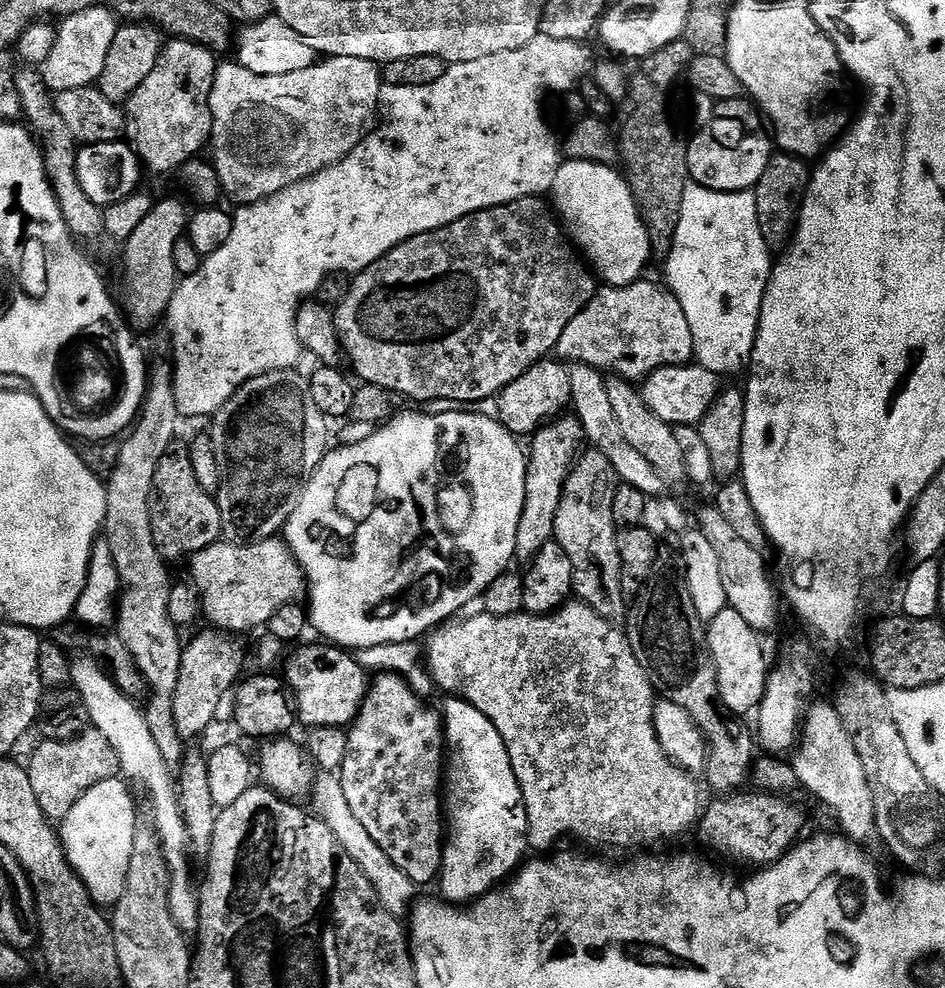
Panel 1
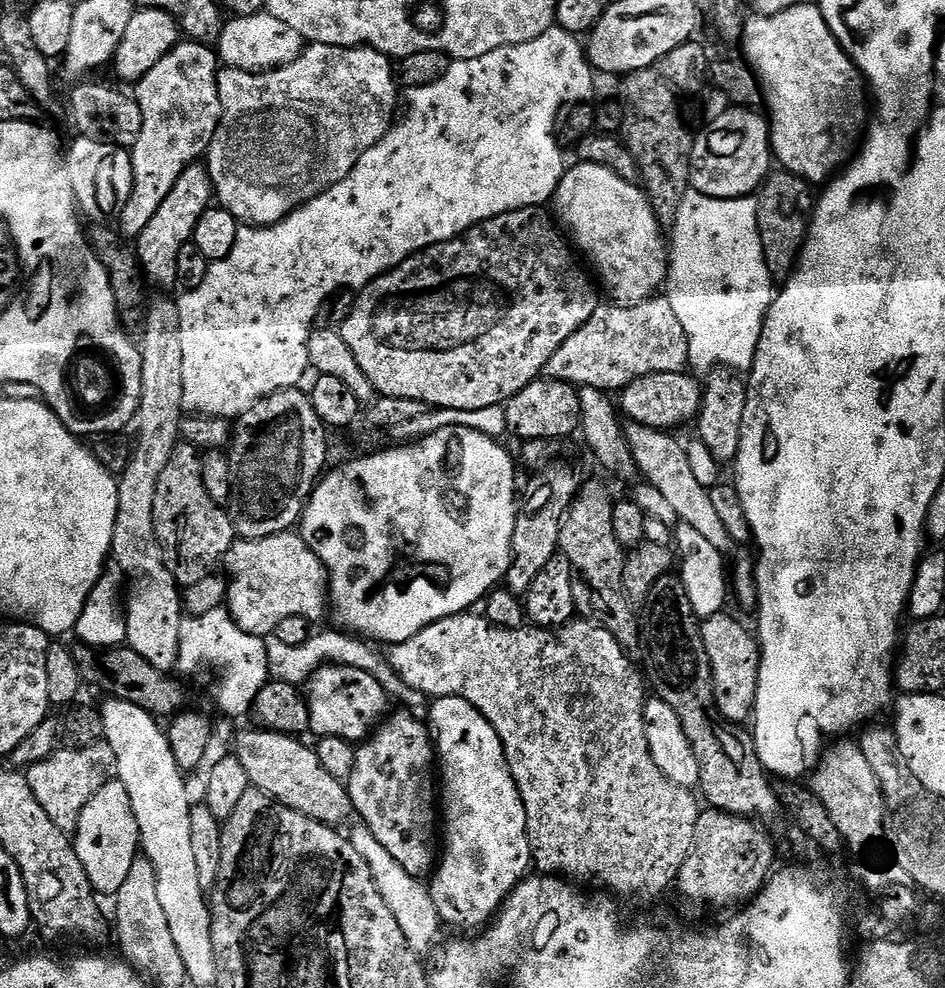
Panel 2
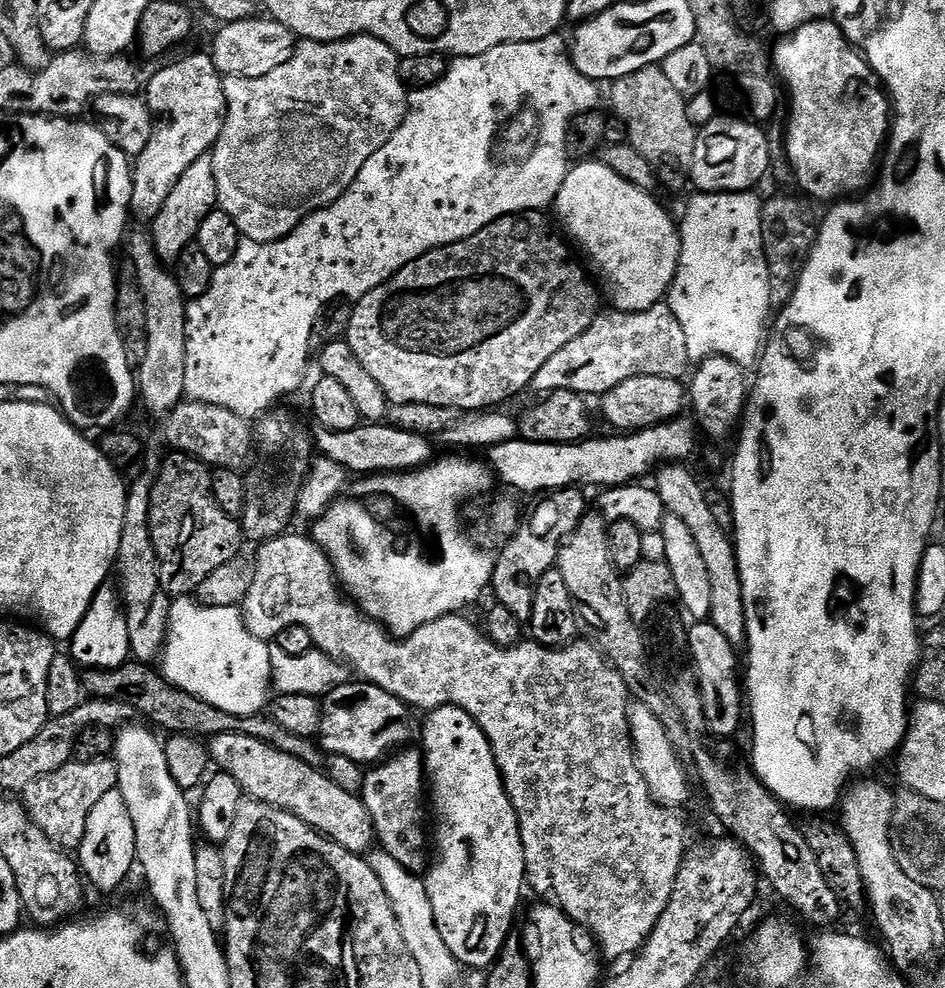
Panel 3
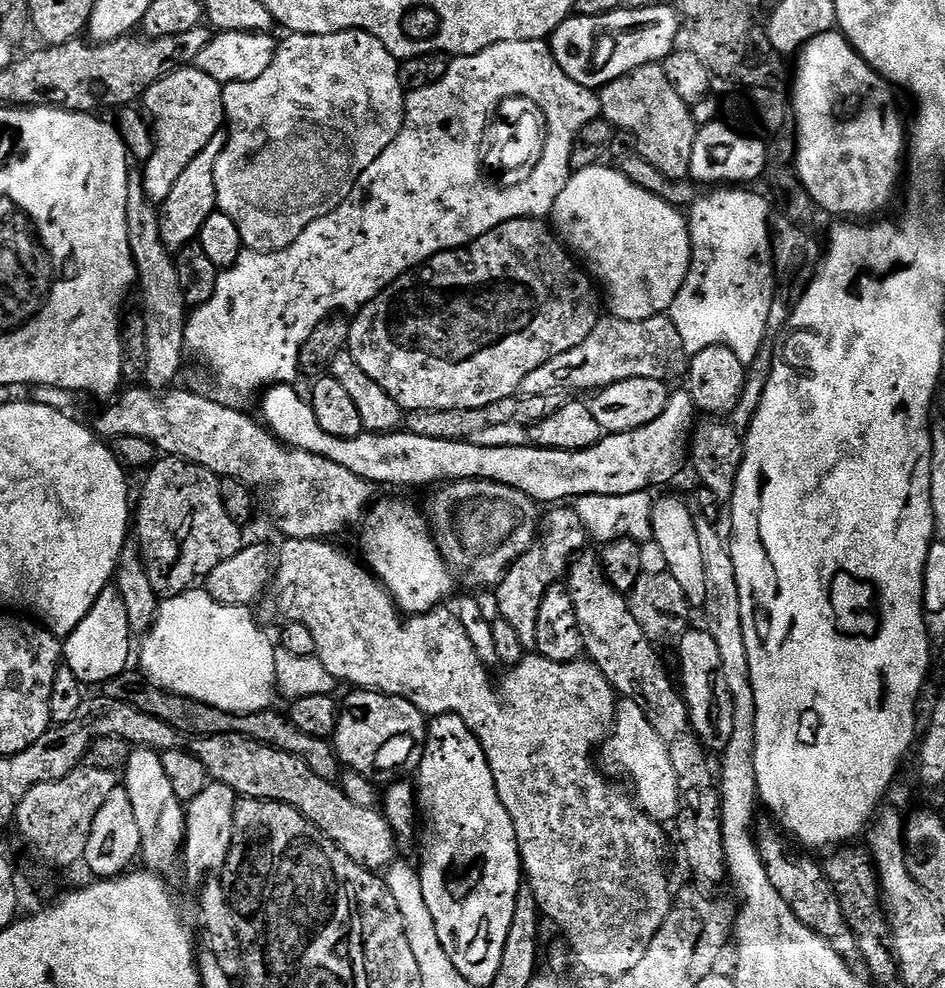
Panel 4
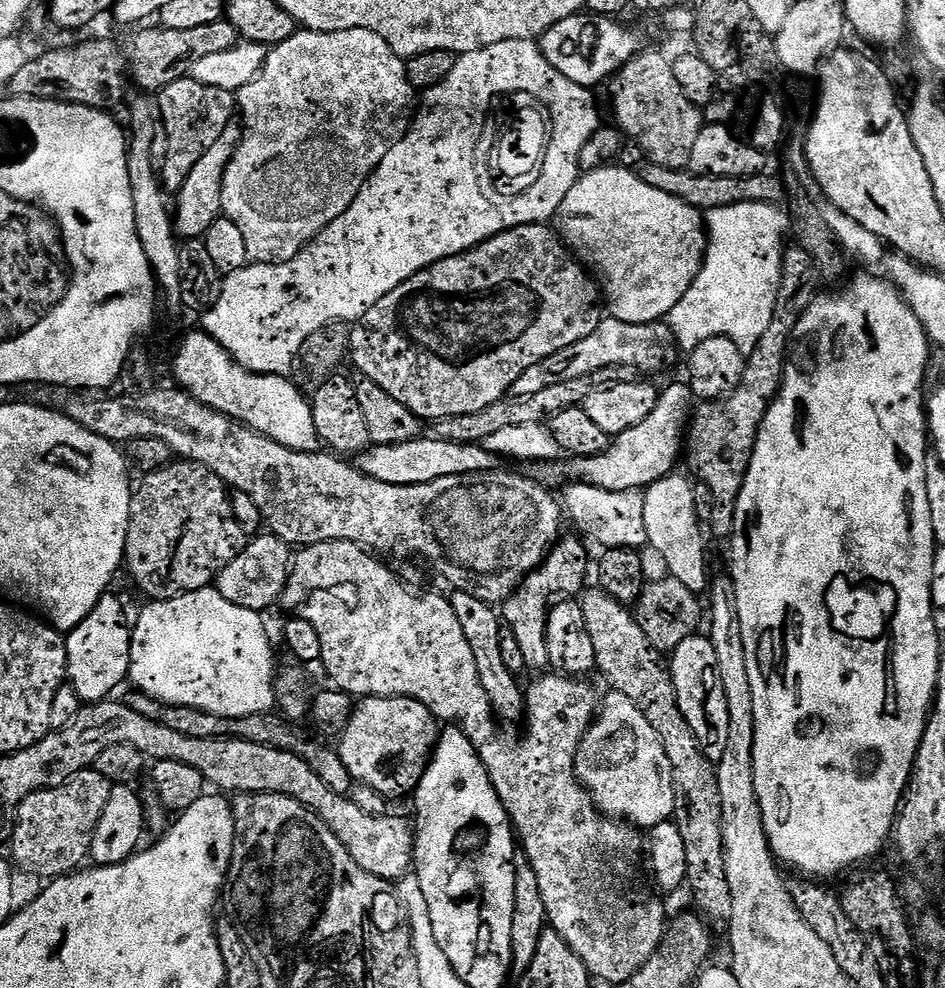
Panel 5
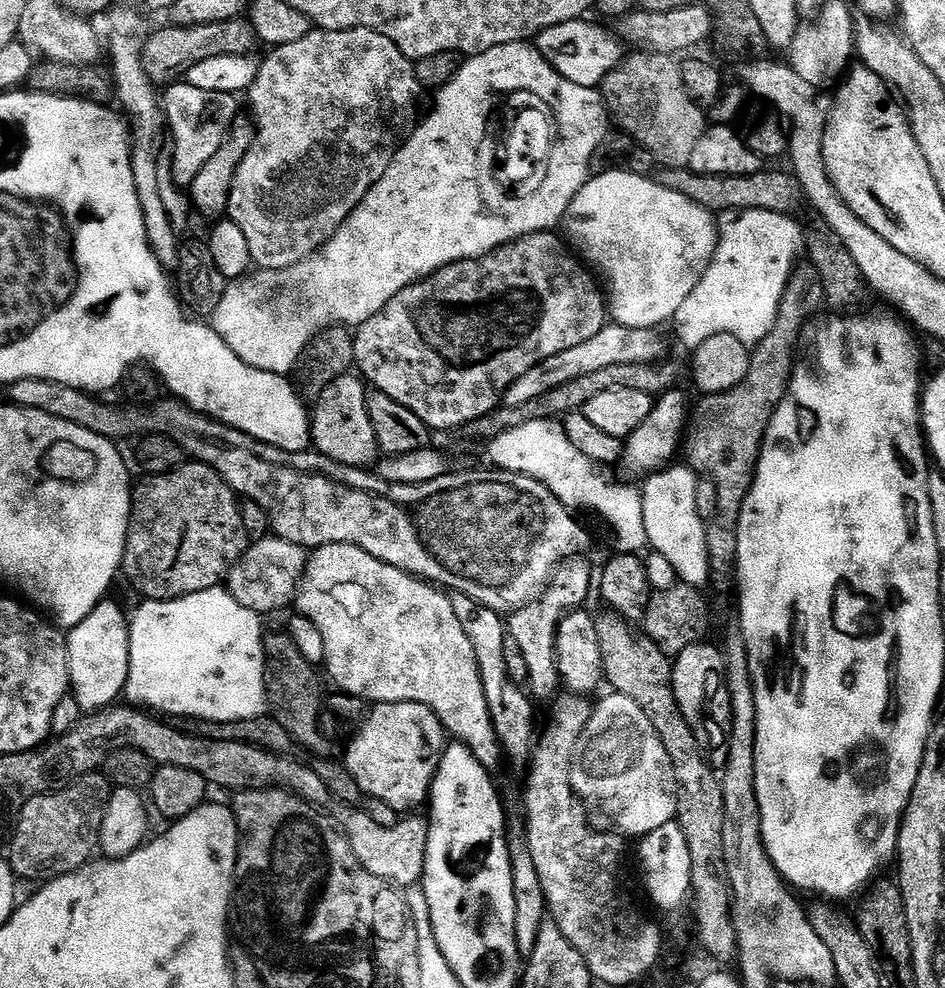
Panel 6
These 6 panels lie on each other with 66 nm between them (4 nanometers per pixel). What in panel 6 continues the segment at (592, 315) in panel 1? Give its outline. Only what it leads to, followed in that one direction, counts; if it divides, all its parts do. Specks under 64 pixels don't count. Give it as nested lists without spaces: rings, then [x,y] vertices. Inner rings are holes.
[[[609,322],[602,330],[598,330],[598,334],[594,334],[594,338],[582,342],[582,346],[562,350],[562,354],[554,354],[554,358],[546,358],[546,362],[538,362],[534,370],[526,370],[526,374],[522,374],[518,382],[514,382],[505,390],[503,407],[526,406],[526,402],[542,398],[548,392],[566,386],[566,382],[574,382],[574,378],[582,378],[582,374],[594,374],[594,370],[603,370],[606,366],[626,362],[654,364],[663,361],[668,344],[659,336],[660,334],[654,328],[627,328],[621,324]]]

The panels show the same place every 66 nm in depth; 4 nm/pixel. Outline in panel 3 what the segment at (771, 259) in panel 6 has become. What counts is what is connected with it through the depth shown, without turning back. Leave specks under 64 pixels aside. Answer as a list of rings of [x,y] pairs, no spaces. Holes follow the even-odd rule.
[[[755,191],[746,192],[700,192],[688,204],[684,212],[684,221],[679,221],[680,230],[680,265],[676,271],[676,277],[671,288],[668,289],[666,303],[672,309],[674,318],[678,318],[678,326],[682,326],[682,334],[686,334],[686,354],[689,361],[699,362],[711,356],[725,356],[745,370],[752,370],[757,367],[761,351],[766,343],[766,329],[770,324],[768,312],[773,311],[770,302],[770,270],[766,266],[766,254],[762,246],[762,210],[760,209],[761,197],[756,197]]]

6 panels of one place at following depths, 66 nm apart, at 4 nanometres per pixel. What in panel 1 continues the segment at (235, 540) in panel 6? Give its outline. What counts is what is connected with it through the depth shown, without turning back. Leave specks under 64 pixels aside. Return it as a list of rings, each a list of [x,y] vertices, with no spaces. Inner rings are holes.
[[[187,451],[169,452],[158,466],[158,474],[154,474],[152,529],[160,555],[168,562],[187,561],[221,539],[224,527],[217,497],[198,486],[192,457]]]

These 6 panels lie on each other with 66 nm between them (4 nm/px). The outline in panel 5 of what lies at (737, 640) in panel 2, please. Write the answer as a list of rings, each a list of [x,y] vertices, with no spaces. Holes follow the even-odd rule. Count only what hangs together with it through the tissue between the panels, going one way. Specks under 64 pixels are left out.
[[[704,634],[686,638],[686,642],[682,642],[670,653],[670,667],[678,706],[686,718],[690,730],[694,730],[694,738],[698,738],[706,758],[715,765],[720,764],[722,754],[726,754],[726,742],[730,739],[730,706],[726,706],[726,690],[722,690],[722,678],[718,674],[718,654],[714,654],[711,639]]]

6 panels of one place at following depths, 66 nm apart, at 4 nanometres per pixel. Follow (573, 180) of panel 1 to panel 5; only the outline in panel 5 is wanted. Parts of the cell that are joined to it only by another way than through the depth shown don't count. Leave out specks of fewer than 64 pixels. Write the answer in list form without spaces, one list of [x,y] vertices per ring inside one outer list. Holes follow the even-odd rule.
[[[603,166],[581,175],[557,210],[554,224],[560,239],[568,245],[577,261],[598,277],[607,311],[608,308],[612,311],[609,312],[611,319],[654,324],[663,321],[668,312],[682,302],[682,294],[690,290],[704,265],[704,252],[708,248],[706,220],[699,208],[670,194],[662,194],[662,190],[654,190],[654,186],[646,186],[635,171],[610,167]]]

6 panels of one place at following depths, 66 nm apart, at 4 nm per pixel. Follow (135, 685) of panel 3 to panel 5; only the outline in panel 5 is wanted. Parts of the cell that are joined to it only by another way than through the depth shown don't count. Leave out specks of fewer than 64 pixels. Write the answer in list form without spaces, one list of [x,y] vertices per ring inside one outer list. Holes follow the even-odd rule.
[[[139,690],[129,691],[126,702],[138,714],[158,722],[162,726],[170,726],[170,730],[178,730],[178,734],[186,734],[186,738],[226,738],[227,740],[241,740],[242,742],[254,742],[258,746],[270,746],[279,752],[293,752],[298,758],[302,758],[334,790],[334,794],[348,796],[354,787],[354,781],[350,770],[346,770],[346,762],[342,762],[339,751],[335,747],[327,748],[319,739],[307,740],[300,732],[295,732],[293,725],[285,720],[283,715],[272,712],[259,712],[242,718],[226,718],[218,714],[203,712],[197,708],[186,708],[177,704],[164,704],[155,700],[153,696],[147,696]]]

